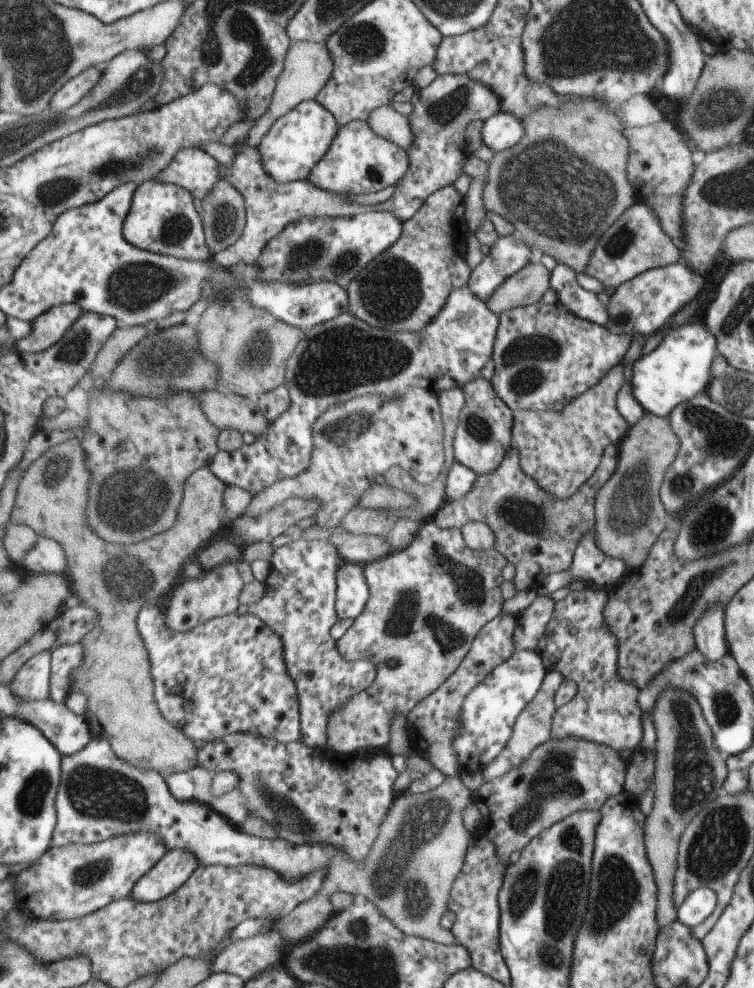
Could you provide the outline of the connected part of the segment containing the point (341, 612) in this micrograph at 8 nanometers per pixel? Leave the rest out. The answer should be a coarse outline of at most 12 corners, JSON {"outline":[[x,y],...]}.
{"outline":[[344,562],[338,576],[338,619],[355,619],[368,588],[361,565]]}

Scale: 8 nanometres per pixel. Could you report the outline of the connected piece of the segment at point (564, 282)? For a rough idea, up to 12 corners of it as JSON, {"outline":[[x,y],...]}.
{"outline":[[555,262],[549,288],[578,318],[603,327],[611,320],[575,272]]}

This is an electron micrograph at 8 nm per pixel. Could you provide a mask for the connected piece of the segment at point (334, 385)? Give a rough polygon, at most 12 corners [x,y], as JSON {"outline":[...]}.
{"outline":[[463,286],[416,332],[307,329],[272,433],[209,463],[262,496],[307,472],[338,403],[462,390],[498,315]]}

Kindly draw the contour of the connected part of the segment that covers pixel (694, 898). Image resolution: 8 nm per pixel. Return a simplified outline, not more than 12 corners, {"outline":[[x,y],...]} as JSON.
{"outline":[[697,888],[677,907],[676,921],[697,927],[714,911],[717,894]]}

